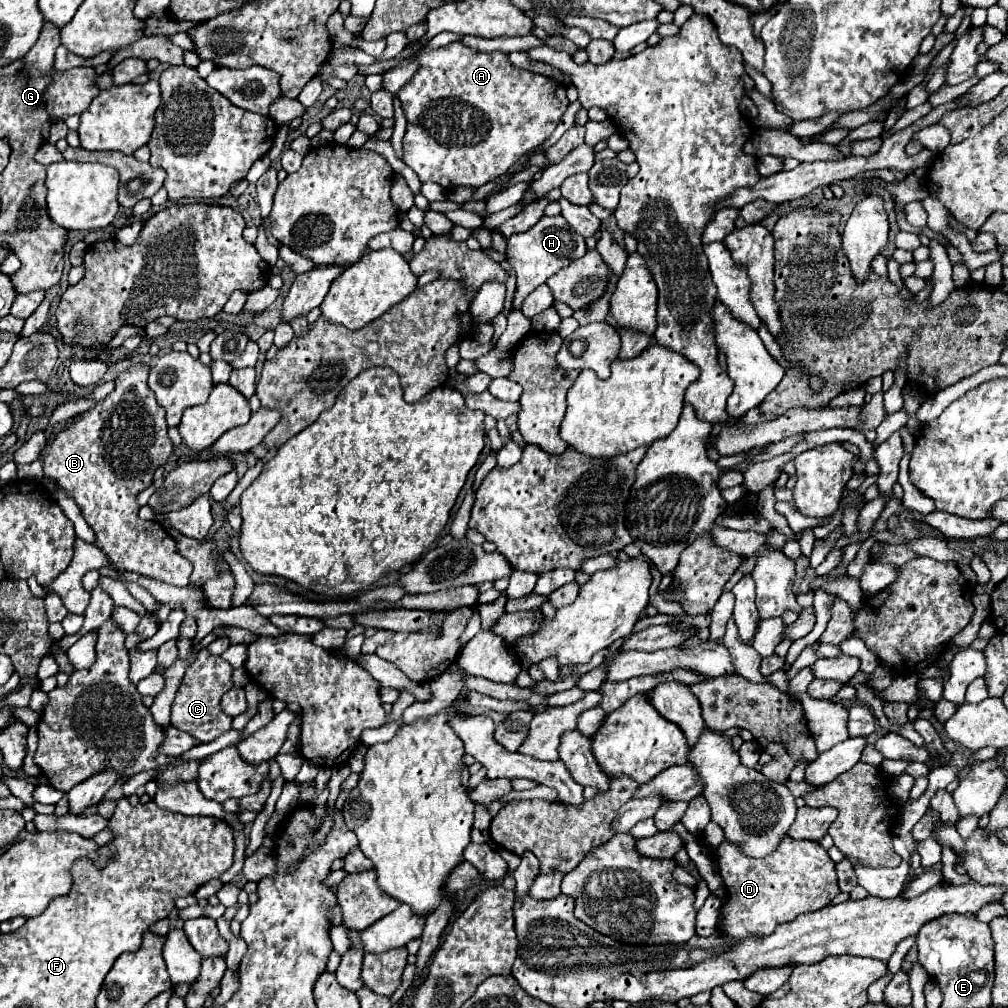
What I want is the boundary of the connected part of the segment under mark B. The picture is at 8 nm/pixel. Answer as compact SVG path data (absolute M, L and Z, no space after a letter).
M135 365L129 371L121 373L115 379L115 391L99 401L93 409L85 411L83 417L79 417L69 429L61 431L55 441L43 449L41 457L45 461L45 477L55 479L75 499L85 521L95 533L95 545L107 555L115 569L187 587L193 565L175 551L175 541L163 525L157 525L157 521L143 521L137 515L137 495L153 483L155 469L165 465L173 451L171 439L167 437L165 409L157 403L155 395L147 387L147 375L147 365Z

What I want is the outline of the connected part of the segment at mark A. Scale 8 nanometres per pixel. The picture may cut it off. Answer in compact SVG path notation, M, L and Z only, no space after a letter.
M455 41L455 43L449 43L445 47L439 47L439 49L431 49L431 51L423 51L417 55L417 63L419 63L419 69L417 73L405 83L405 87L397 93L401 105L403 105L403 111L405 111L405 117L407 117L407 131L405 131L405 137L403 137L403 163L409 165L421 183L427 183L427 181L433 181L441 187L471 187L471 189L477 189L489 181L495 181L499 175L503 175L521 155L525 155L527 151L539 147L557 127L557 123L561 121L569 101L565 97L565 85L557 83L555 79L549 79L549 77L543 77L543 75L537 75L537 73L531 73L531 71L523 71L515 65L511 65L507 53L501 53L501 51L491 51L491 53L483 53L483 51L473 51L471 47Z

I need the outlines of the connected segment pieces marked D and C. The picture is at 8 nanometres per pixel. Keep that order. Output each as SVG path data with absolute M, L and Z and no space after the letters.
M787 835L775 853L763 859L745 857L737 845L723 841L717 847L715 857L727 887L727 899L719 917L719 931L737 941L747 939L753 933L767 937L779 923L793 921L801 913L825 907L839 893L835 863L815 841L795 841Z
M201 649L195 661L187 667L185 677L179 685L179 691L175 695L175 701L171 707L171 725L193 735L201 743L209 743L217 739L219 735L227 733L231 729L233 719L223 713L219 703L221 703L223 693L227 693L233 687L231 673L233 673L233 667L223 657L217 657L209 653L207 649Z

